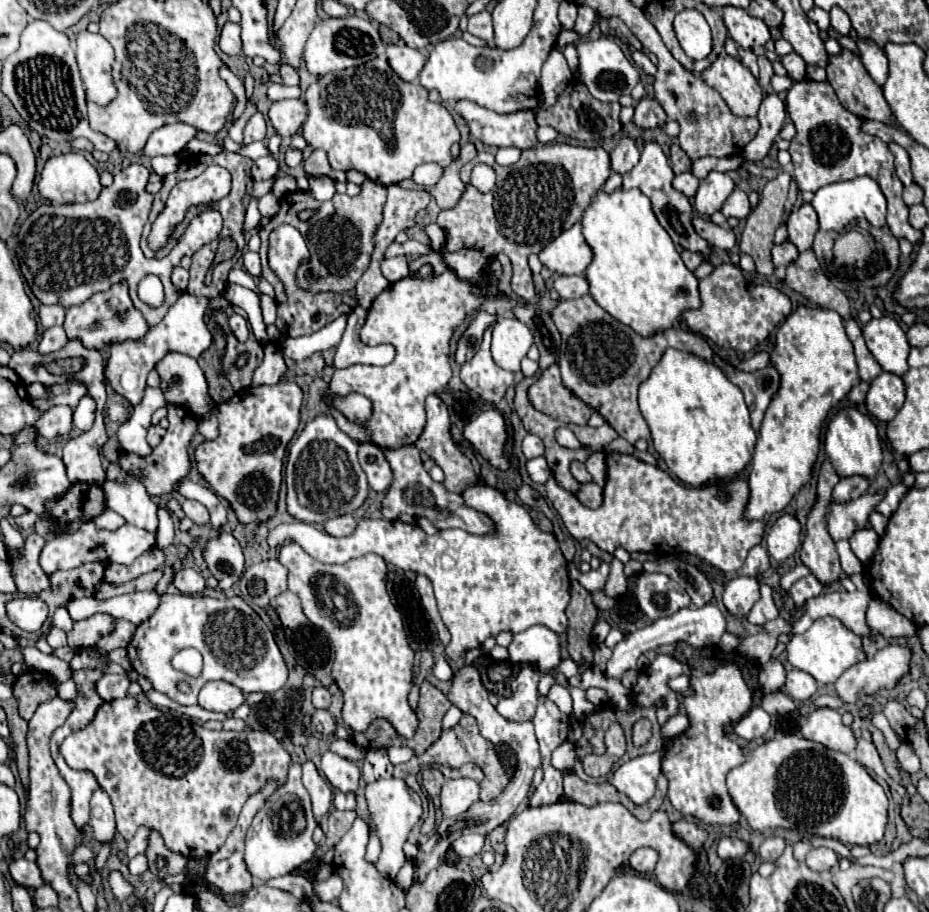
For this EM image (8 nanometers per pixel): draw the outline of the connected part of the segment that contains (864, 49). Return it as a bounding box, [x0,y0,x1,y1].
[850,30,888,86]

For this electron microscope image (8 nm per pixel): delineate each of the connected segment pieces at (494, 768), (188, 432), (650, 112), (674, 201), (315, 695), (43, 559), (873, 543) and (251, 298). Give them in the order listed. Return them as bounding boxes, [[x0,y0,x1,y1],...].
[[394,714,508,800],[106,404,196,496],[632,96,666,128],[622,142,710,258],[312,686,330,708],[36,520,156,574],[848,528,878,562],[224,284,270,344]]

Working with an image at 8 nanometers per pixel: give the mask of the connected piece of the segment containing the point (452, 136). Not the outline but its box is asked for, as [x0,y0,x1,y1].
[302,56,460,186]

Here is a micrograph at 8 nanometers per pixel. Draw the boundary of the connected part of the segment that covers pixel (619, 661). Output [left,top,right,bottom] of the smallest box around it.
[606,604,726,678]

